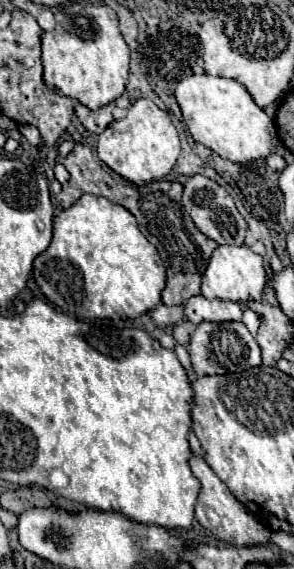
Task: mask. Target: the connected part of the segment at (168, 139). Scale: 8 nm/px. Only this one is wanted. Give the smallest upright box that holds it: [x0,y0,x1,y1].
[97,99,181,185]

